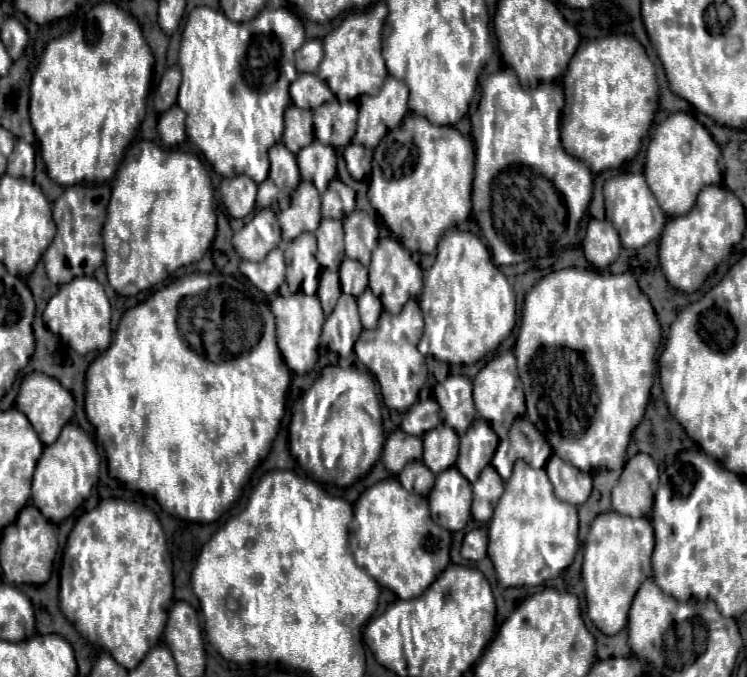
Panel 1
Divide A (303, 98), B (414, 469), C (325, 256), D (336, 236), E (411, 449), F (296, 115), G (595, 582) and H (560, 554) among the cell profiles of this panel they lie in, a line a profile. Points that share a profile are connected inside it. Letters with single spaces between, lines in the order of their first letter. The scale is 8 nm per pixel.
A
B
C D
E
F
G
H

